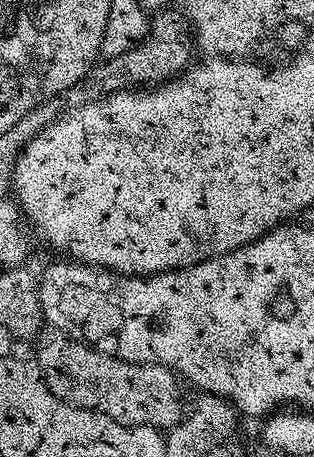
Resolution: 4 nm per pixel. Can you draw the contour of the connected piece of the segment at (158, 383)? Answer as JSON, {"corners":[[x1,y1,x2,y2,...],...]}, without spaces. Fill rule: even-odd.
{"corners":[[62,333,40,334,37,339,39,348,33,356,40,373,43,374,45,385,58,399,65,401,74,407,80,407,83,411,96,411,102,415,108,415,113,421,124,423,127,427,158,427,170,429,179,424,185,414,185,399,175,384,176,372,160,363,130,363,124,359,118,359,115,355,106,355,96,347,88,347,86,343,78,339,70,339]]}

